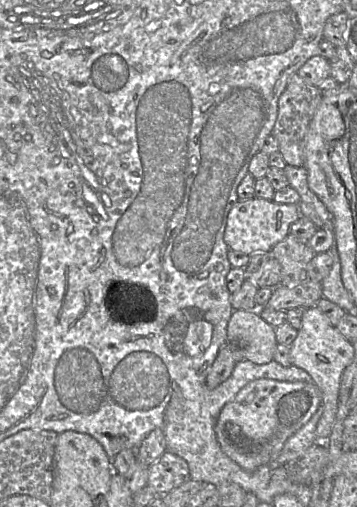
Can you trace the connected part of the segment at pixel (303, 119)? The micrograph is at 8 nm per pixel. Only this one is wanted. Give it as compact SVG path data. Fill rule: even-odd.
M293 74L278 100L278 114L272 130L277 139L280 153L288 165L305 165L306 136L316 110L321 103L323 92L312 84L306 83L298 74Z

